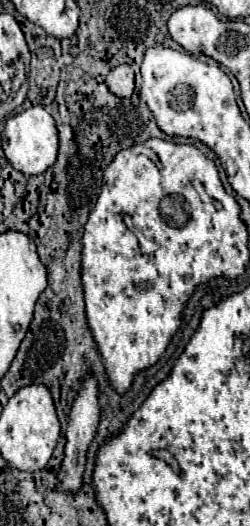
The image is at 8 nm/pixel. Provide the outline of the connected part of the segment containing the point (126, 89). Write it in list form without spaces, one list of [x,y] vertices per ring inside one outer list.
[[[128,64],[116,66],[106,76],[108,90],[118,98],[130,98],[134,92],[134,70]]]

